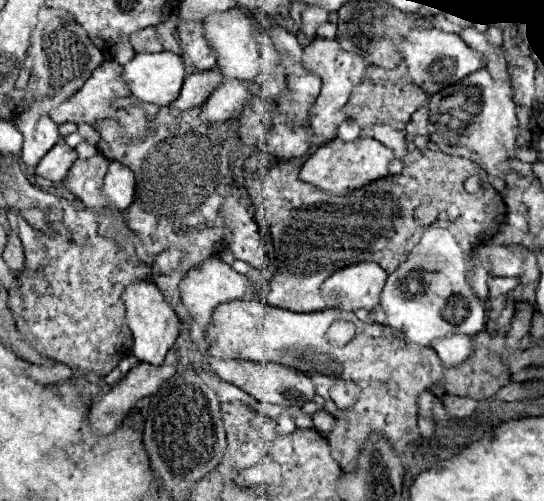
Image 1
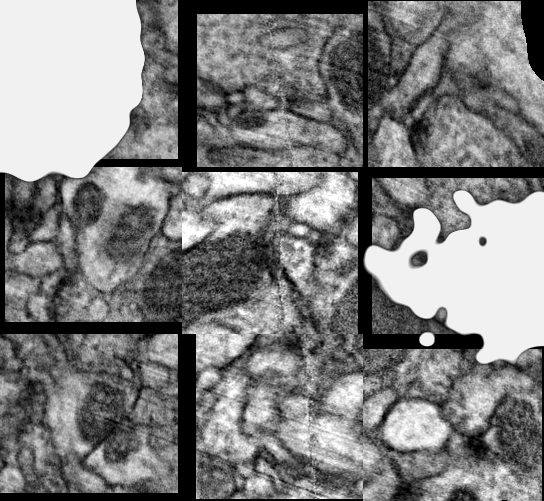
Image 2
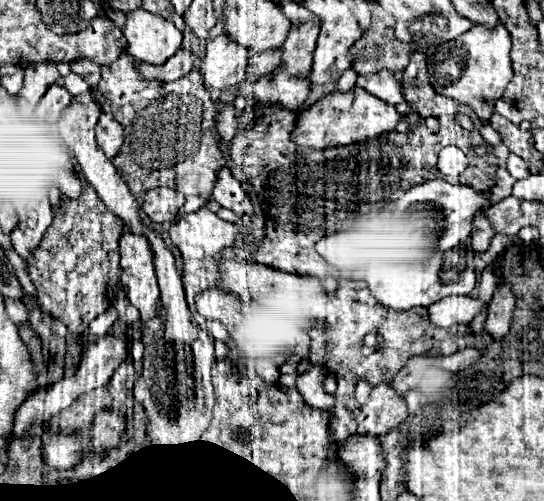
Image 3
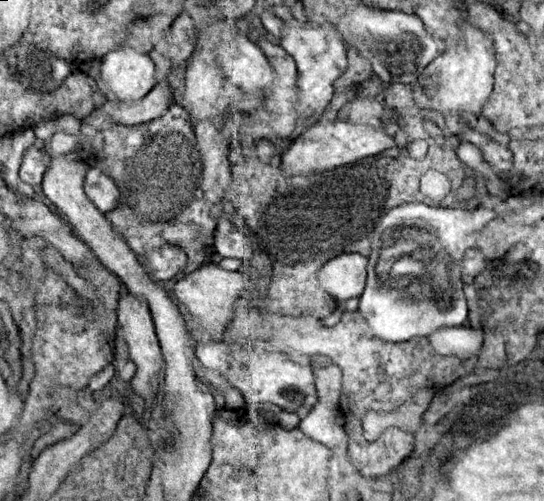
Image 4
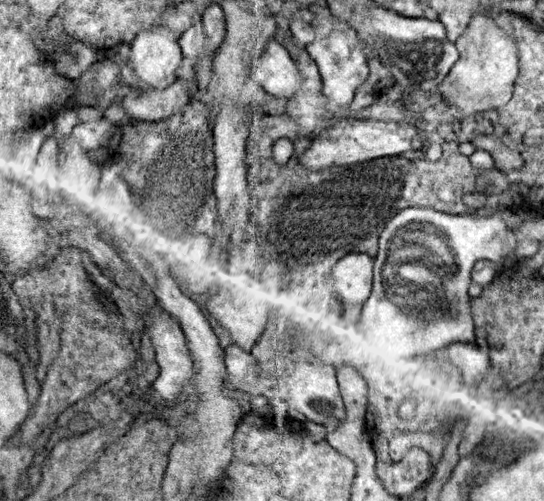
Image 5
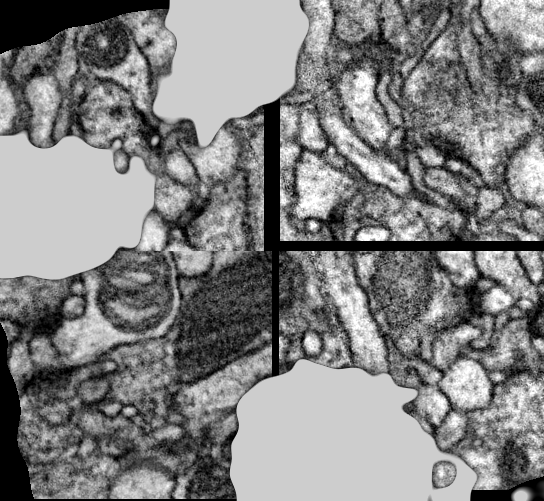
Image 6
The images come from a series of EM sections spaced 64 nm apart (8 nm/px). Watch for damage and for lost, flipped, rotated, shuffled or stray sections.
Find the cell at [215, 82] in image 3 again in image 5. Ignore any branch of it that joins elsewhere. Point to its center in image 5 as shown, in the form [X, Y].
[245, 29]

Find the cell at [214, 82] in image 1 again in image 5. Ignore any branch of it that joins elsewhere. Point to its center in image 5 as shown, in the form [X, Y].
[154, 104]

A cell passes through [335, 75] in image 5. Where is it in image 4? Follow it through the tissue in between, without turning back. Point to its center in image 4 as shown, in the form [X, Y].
[320, 51]

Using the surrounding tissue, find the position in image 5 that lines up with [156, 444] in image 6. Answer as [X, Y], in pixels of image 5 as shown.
[454, 109]

